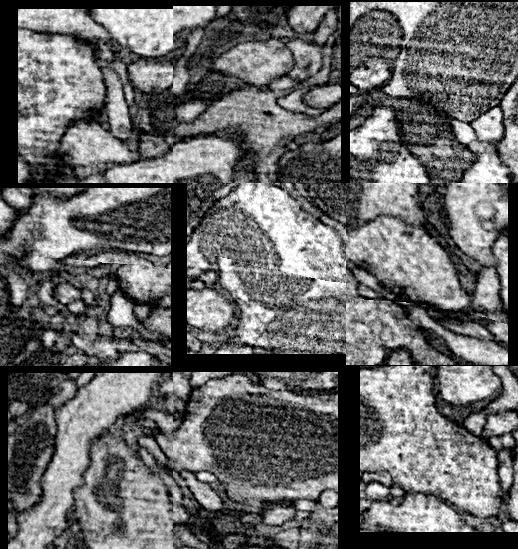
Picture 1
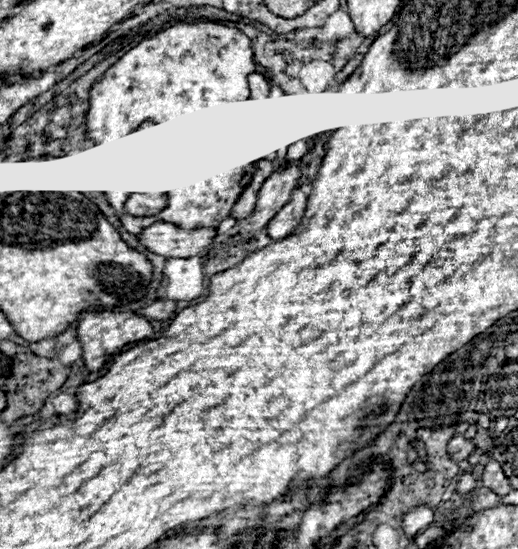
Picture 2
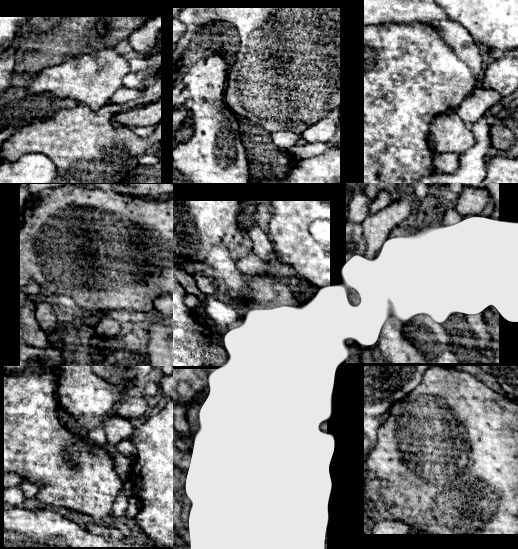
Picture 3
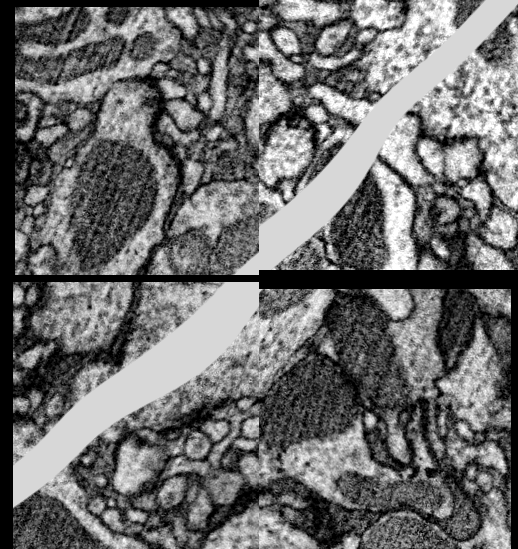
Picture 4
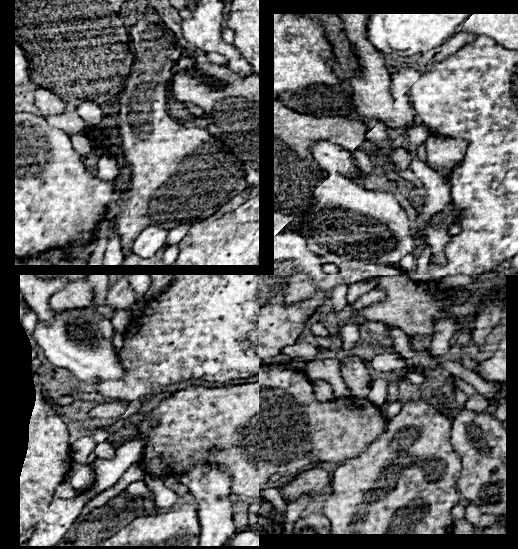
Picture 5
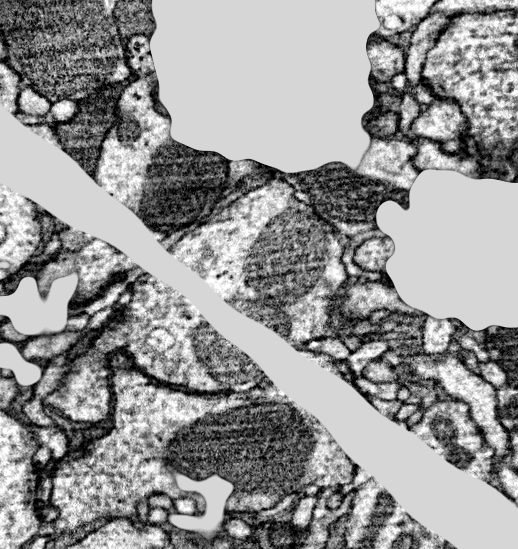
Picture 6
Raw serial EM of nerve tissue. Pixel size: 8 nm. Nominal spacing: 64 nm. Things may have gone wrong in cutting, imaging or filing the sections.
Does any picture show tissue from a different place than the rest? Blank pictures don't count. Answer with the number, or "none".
2

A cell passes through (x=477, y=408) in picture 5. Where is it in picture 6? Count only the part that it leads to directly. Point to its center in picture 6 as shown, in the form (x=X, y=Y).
(x=496, y=376)

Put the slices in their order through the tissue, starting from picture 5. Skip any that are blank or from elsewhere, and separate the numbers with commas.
5, 4, 3, 6, 1

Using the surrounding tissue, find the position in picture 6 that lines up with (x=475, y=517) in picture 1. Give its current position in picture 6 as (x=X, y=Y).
(x=71, y=535)

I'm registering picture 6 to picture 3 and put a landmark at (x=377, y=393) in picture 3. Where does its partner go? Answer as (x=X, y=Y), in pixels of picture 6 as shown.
(x=343, y=210)

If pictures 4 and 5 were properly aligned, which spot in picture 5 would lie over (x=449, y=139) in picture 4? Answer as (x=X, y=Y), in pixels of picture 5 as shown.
(x=457, y=172)

